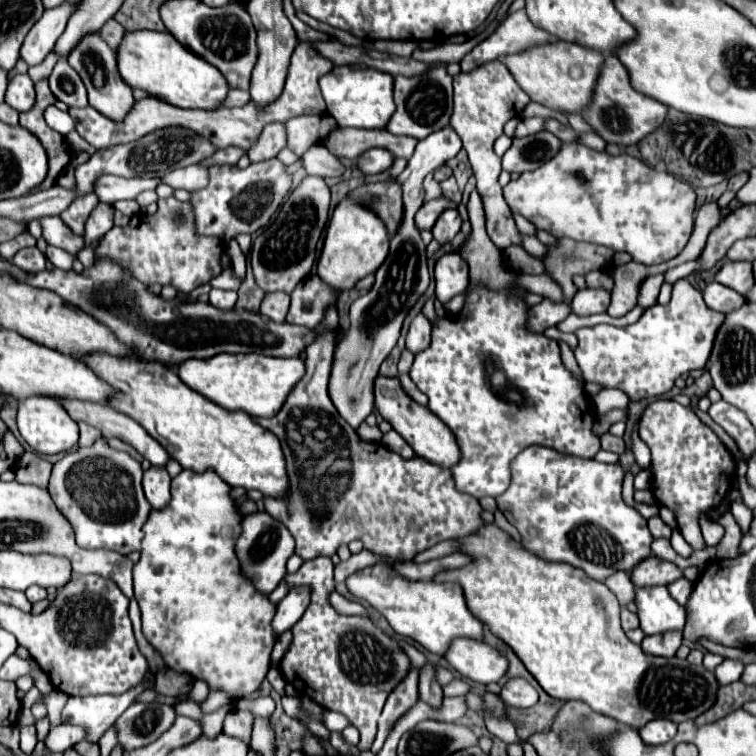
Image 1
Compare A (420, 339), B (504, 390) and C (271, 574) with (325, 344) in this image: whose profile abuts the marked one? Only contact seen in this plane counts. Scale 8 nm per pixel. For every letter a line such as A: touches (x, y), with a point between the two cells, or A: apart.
A: apart
B: touches (461, 490)
C: touches (285, 528)

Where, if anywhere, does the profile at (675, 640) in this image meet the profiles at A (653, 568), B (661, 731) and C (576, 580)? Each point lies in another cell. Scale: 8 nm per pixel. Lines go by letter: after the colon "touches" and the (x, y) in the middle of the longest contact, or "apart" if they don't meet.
A: apart
B: apart
C: touches (654, 654)

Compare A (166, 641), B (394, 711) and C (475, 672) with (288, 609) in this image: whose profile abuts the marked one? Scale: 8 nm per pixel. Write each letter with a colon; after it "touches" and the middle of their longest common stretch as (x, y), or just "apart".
A: touches (270, 623)
B: apart
C: apart

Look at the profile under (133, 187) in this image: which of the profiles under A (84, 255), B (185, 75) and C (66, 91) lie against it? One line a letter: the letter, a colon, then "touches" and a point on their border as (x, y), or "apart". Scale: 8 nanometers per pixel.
A: apart
B: apart
C: apart

